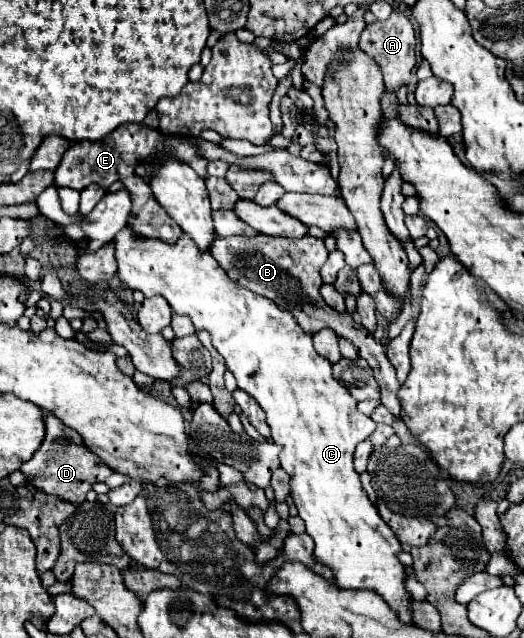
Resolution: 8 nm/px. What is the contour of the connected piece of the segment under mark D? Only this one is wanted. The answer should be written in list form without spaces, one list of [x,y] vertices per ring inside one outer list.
[[[46,412],[44,424],[46,424],[46,436],[40,448],[34,452],[34,456],[28,462],[22,464],[20,470],[30,486],[50,496],[58,496],[60,500],[70,502],[74,506],[82,504],[86,500],[86,494],[92,490],[92,486],[96,482],[104,482],[114,470],[108,464],[104,464],[104,460],[98,460],[98,456],[94,456],[94,452],[90,452],[90,448],[82,444],[82,436],[78,436],[78,432],[62,424],[54,416],[54,412]]]

